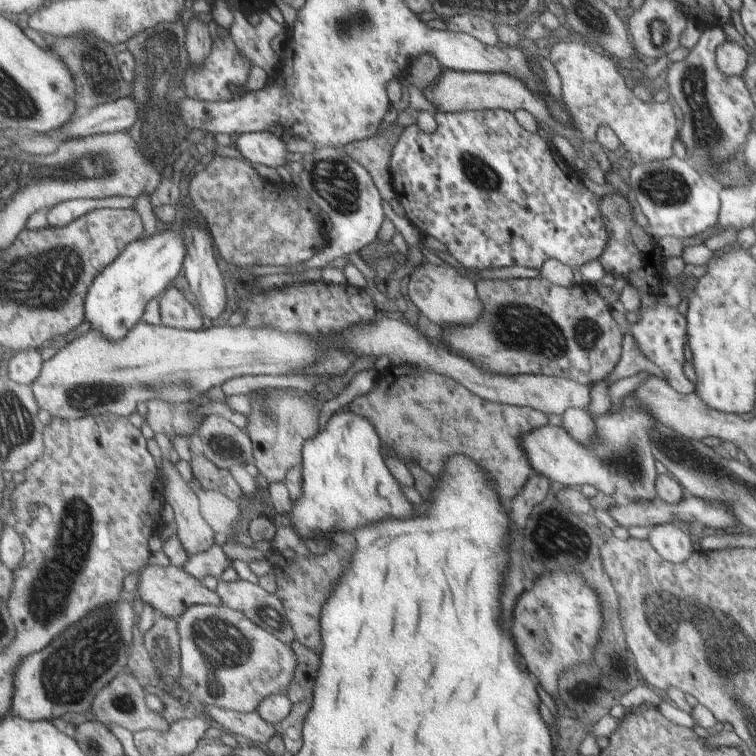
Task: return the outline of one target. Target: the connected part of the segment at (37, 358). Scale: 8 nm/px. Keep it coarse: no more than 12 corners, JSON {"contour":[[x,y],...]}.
{"contour":[[37,349],[17,351],[8,360],[8,378],[32,385],[41,374]]}

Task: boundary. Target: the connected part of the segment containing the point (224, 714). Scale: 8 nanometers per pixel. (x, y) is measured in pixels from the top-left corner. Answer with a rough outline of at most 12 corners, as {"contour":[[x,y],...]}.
{"contour":[[204,705],[217,728],[265,743],[277,726],[256,712]]}

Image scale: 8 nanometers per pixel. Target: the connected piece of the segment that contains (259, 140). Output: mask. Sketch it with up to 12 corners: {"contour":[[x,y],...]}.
{"contour":[[267,131],[241,133],[235,148],[249,162],[288,164],[285,144]]}

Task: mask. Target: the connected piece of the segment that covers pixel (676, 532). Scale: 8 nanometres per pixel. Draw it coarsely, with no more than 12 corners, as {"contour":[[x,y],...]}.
{"contour":[[673,523],[647,528],[663,558],[681,564],[694,537]]}

